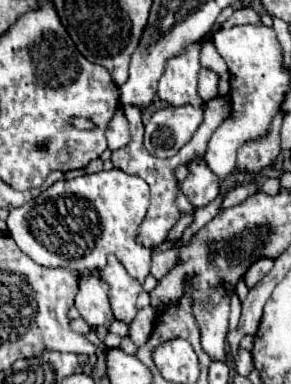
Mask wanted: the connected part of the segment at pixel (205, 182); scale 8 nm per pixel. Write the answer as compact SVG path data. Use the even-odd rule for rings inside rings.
M193 157L187 163L187 169L189 169L189 175L181 183L181 191L185 193L189 203L193 207L203 207L211 203L219 195L221 179L209 169L205 157Z

